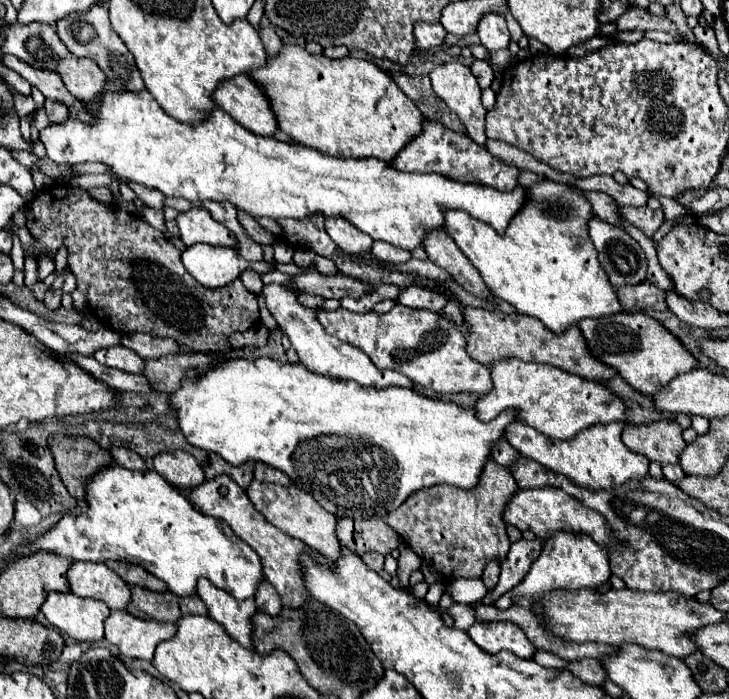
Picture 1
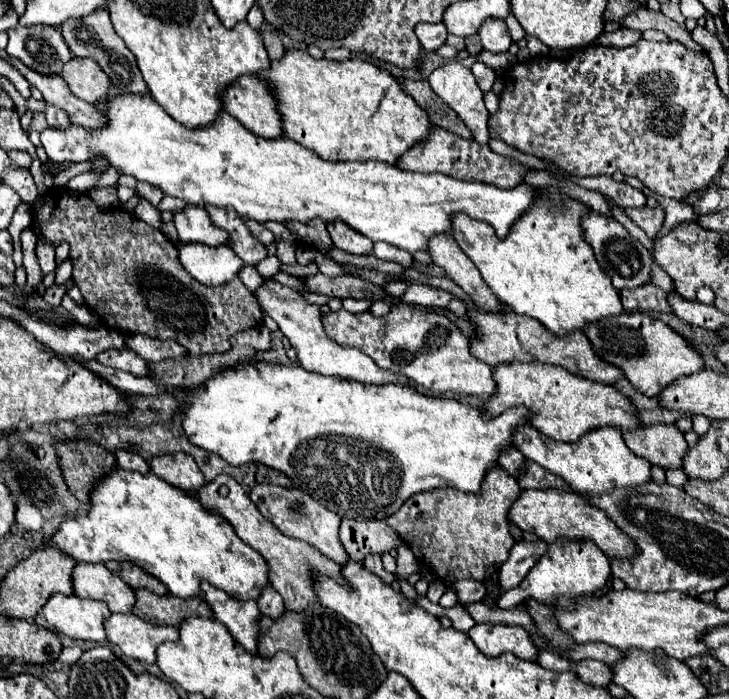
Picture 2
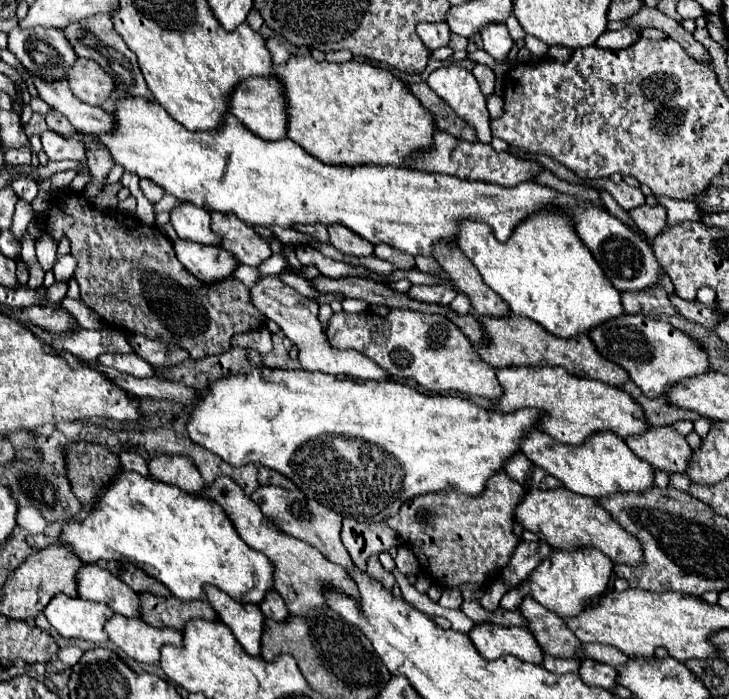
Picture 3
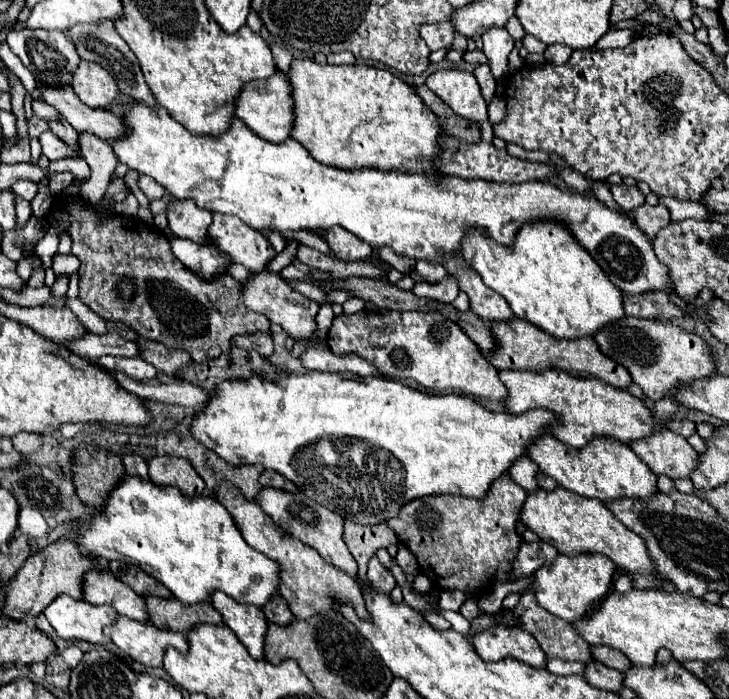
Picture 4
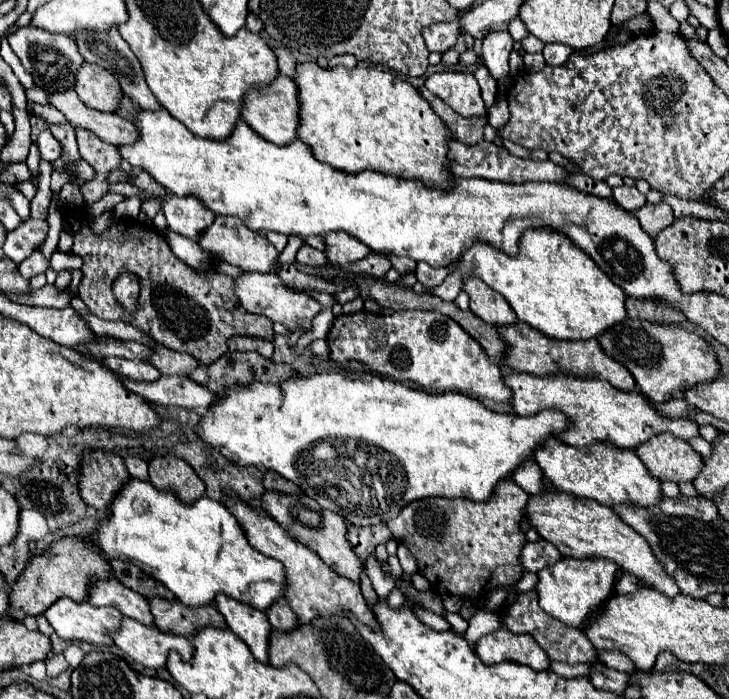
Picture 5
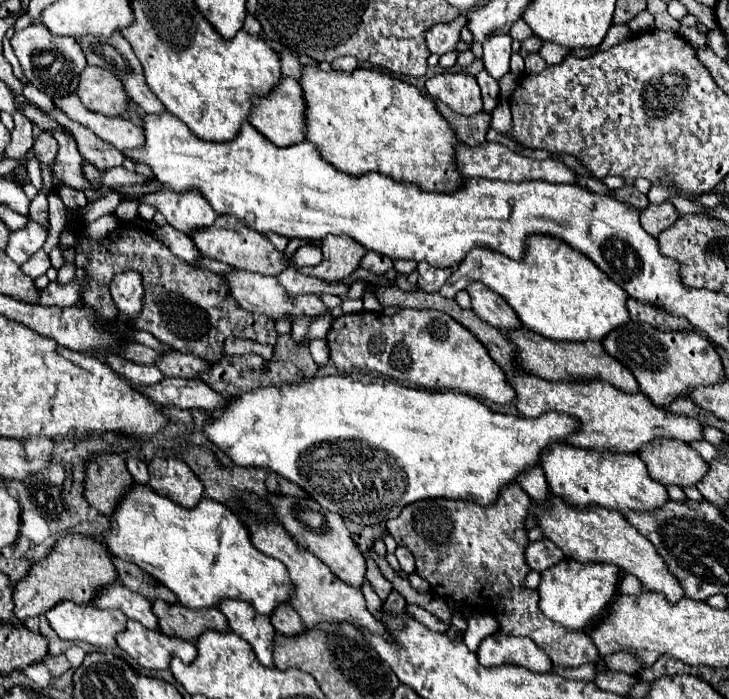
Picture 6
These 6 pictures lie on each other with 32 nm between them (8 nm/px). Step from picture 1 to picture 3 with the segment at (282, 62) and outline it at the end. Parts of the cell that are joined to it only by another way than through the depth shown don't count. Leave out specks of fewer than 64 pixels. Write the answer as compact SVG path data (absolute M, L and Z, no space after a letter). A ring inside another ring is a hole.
M292 56L286 66L274 66L274 74L284 82L288 96L288 138L324 164L380 164L410 168L410 160L418 152L430 152L436 134L432 114L412 96L410 88L392 72L362 62L330 64L316 62L310 56Z

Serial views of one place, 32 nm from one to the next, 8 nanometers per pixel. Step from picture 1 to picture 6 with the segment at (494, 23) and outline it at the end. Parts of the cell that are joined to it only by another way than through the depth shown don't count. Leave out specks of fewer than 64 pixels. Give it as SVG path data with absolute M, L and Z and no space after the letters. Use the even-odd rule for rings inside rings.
M494 34L484 42L484 68L494 78L500 80L510 70L510 56L512 56L512 38L506 34Z

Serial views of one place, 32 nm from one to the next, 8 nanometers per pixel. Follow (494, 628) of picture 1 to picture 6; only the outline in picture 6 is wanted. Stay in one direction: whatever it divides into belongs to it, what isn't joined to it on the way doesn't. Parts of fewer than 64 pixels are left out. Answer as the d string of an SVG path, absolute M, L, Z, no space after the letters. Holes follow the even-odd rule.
M496 632L482 640L476 656L484 668L512 664L540 674L552 672L552 662L548 660L548 656L536 644L532 644L532 640L522 636L508 636Z

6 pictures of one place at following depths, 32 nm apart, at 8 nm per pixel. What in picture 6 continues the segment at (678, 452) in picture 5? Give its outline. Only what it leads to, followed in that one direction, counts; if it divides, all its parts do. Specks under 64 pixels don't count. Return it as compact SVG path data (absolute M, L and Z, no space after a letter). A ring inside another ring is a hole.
M678 440L648 444L638 456L648 466L652 480L662 486L696 486L708 474L708 462L692 446Z

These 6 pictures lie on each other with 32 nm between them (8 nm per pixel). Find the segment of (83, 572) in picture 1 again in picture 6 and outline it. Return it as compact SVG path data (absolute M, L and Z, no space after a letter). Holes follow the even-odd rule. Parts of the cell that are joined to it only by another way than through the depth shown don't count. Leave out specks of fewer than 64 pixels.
M114 584L114 586L100 590L94 600L94 606L116 608L116 610L124 612L130 620L136 620L150 630L158 630L156 614L152 612L152 602L136 592L130 592L122 584Z

